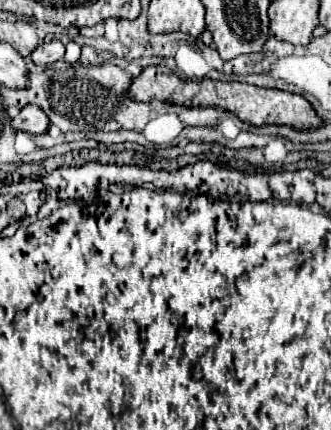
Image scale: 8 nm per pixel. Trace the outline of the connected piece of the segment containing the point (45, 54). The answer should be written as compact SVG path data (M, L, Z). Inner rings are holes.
M45 39L33 53L31 53L31 59L41 59L43 65L51 65L59 59L63 59L65 55L65 45L57 39Z

